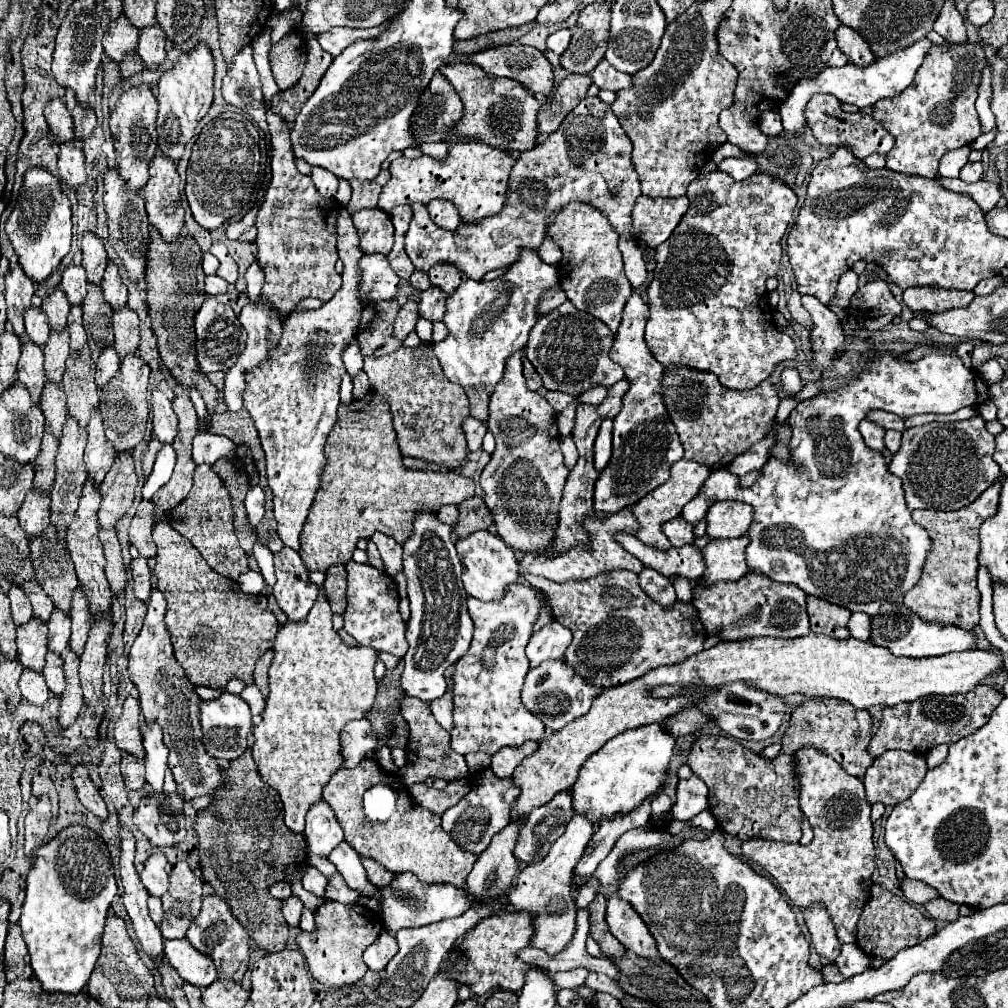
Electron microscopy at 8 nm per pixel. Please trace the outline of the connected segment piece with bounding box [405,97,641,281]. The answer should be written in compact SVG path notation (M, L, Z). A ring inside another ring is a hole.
M585 97L535 151L521 153L511 171L509 197L499 215L485 217L477 225L461 223L455 231L445 231L435 227L425 205L413 205L413 219L405 235L405 251L421 271L429 271L437 261L449 261L461 267L467 277L481 281L485 273L513 265L523 249L539 249L547 235L547 217L559 213L565 203L571 201L601 211L617 235L627 235L635 241L631 211L641 191L637 173L629 163L629 151L629 137L621 129L611 107L599 97Z

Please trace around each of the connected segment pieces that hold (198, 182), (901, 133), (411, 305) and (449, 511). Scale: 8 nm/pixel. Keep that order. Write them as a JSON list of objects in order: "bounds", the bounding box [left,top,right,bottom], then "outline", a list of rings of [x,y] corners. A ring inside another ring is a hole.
[{"bounds":[185,111,259,229],"outline":[[[227,111],[203,127],[193,145],[185,185],[193,217],[203,229],[219,229],[221,225],[241,217],[249,207],[259,183],[259,139],[257,125],[241,111]]]},{"bounds":[873,43,987,177],"outline":[[[961,43],[961,45],[949,45],[949,47],[935,45],[925,57],[921,69],[917,71],[915,81],[901,95],[893,99],[881,99],[873,105],[873,119],[877,119],[895,137],[895,147],[887,155],[887,165],[885,165],[887,169],[921,175],[921,177],[935,177],[939,159],[947,151],[969,145],[981,135],[981,121],[975,111],[975,99],[977,99],[979,73],[985,63],[987,59],[985,59],[985,51],[981,43]]]},{"bounds":[393,299,419,339],"outline":[[[409,299],[409,301],[399,309],[399,315],[397,315],[395,325],[393,325],[393,335],[397,335],[397,339],[405,339],[405,335],[415,329],[415,323],[417,323],[417,319],[419,319],[417,305],[419,305],[419,301]]]},{"bounds":[437,505,457,525],"outline":[[[443,505],[439,511],[437,511],[437,517],[441,523],[447,523],[447,525],[453,525],[457,521],[457,505]]]}]

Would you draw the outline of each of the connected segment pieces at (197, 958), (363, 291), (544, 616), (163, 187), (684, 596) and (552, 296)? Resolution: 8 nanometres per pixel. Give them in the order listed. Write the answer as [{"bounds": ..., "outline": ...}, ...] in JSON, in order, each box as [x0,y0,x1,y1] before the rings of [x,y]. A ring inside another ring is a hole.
[{"bounds":[165,939,217,989],"outline":[[[187,939],[165,941],[165,959],[187,983],[193,983],[201,989],[209,987],[217,979],[213,961],[193,949]]]},{"bounds":[359,255,401,303],"outline":[[[363,255],[359,259],[359,295],[363,303],[379,303],[385,299],[393,299],[393,295],[401,289],[401,279],[389,267],[385,255]]]},{"bounds":[533,591,553,633],"outline":[[[537,591],[537,597],[539,597],[539,601],[541,601],[541,613],[539,613],[539,619],[533,623],[533,633],[553,621],[552,609],[547,595],[541,593],[541,591]]]},{"bounds":[143,153,185,243],"outline":[[[157,153],[151,161],[149,175],[149,183],[143,191],[149,223],[159,231],[165,243],[173,243],[185,225],[185,209],[179,197],[177,163]]]},{"bounds":[673,577,691,601],"outline":[[[675,577],[673,579],[673,587],[675,587],[675,591],[677,591],[677,597],[681,599],[681,601],[689,601],[691,599],[691,583],[689,583],[689,579],[685,579],[685,577]]]},{"bounds":[539,289,567,315],"outline":[[[557,289],[557,291],[551,291],[549,295],[545,295],[545,299],[541,299],[539,303],[539,313],[545,315],[547,311],[553,311],[557,309],[561,303],[565,303],[567,297],[565,297],[565,291],[563,289]]]}]

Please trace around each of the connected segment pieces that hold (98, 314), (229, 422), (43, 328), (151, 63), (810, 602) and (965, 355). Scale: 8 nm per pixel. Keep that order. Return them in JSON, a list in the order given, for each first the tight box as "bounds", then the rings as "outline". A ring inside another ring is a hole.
[{"bounds":[83,283,113,359],"outline":[[[89,283],[87,297],[83,303],[83,323],[87,329],[89,349],[93,349],[93,359],[101,355],[103,347],[109,347],[113,343],[111,315],[113,315],[113,309],[105,303],[101,295],[101,287]]]},{"bounds":[211,408,273,517],"outline":[[[241,408],[238,411],[225,411],[225,413],[213,413],[211,419],[211,431],[217,431],[219,435],[225,435],[229,439],[233,439],[233,443],[237,445],[247,445],[253,453],[253,461],[259,473],[259,485],[265,491],[265,513],[267,517],[273,515],[273,501],[271,501],[271,491],[267,485],[267,473],[265,473],[265,455],[259,443],[259,435],[257,429],[253,425],[253,419],[246,409]]]},{"bounds":[25,307,49,347],"outline":[[[31,307],[27,313],[25,313],[25,329],[27,329],[27,335],[29,339],[39,345],[39,347],[45,347],[47,339],[49,339],[49,325],[47,325],[47,319],[43,315],[41,309],[35,309]]]},{"bounds":[137,25,165,69],"outline":[[[153,25],[141,31],[137,53],[141,55],[147,69],[157,69],[165,61],[165,33],[161,31],[161,27]]]},{"bounds":[807,597,851,639],"outline":[[[809,597],[807,599],[807,613],[811,621],[811,631],[829,635],[833,639],[849,639],[847,621],[851,617],[851,611],[845,607],[827,603],[825,599]]]},{"bounds":[953,341,973,369],"outline":[[[969,341],[957,343],[957,349],[953,349],[953,353],[965,363],[965,367],[971,369],[971,353],[973,353],[973,345]]]}]

